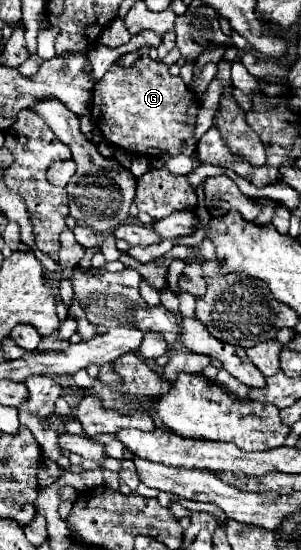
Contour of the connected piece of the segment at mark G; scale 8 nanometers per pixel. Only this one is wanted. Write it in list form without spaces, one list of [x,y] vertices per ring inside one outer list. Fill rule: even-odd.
[[[148,47],[140,49],[140,59],[128,67],[110,67],[110,71],[94,85],[94,97],[92,97],[92,121],[96,123],[96,127],[102,131],[104,139],[110,141],[112,145],[118,145],[130,153],[136,155],[190,155],[196,147],[196,139],[194,139],[194,125],[196,125],[196,113],[198,113],[198,97],[184,85],[182,77],[178,77],[178,81],[170,75],[168,65],[164,65],[162,61],[152,61],[148,57]]]

